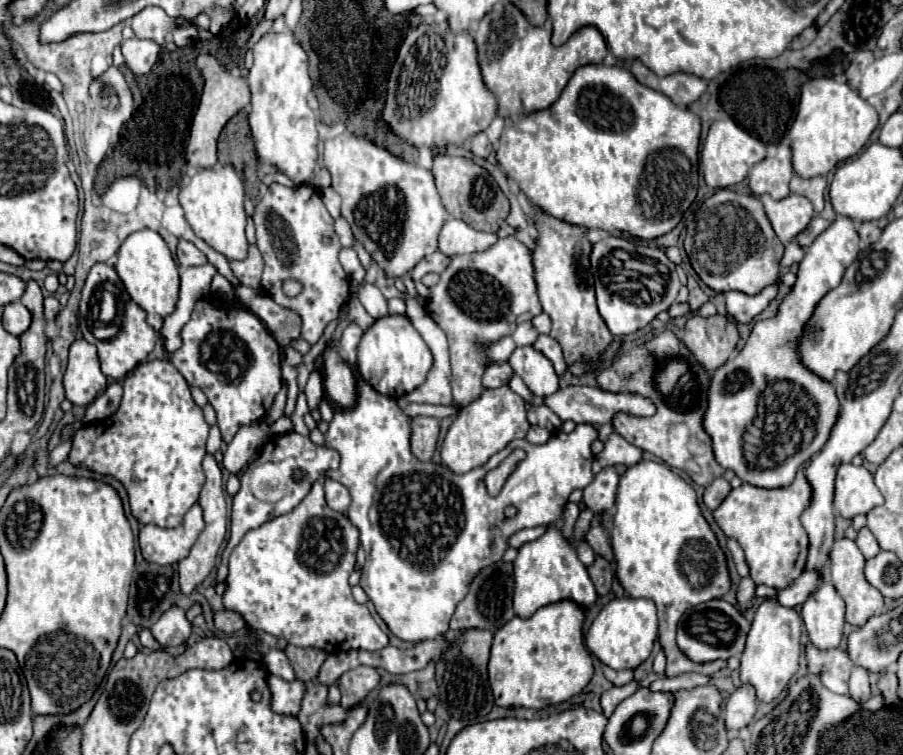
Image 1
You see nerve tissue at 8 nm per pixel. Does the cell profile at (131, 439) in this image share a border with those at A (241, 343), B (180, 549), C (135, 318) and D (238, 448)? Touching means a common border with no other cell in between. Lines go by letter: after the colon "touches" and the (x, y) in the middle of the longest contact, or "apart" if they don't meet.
A: touches (180, 373)
B: touches (169, 527)
C: touches (133, 369)
D: apart

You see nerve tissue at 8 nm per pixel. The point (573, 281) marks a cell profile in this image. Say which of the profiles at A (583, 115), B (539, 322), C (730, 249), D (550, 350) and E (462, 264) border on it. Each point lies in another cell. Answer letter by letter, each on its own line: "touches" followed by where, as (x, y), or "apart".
A: touches (558, 218)
B: touches (550, 319)
C: apart
D: touches (561, 349)
E: touches (535, 281)

